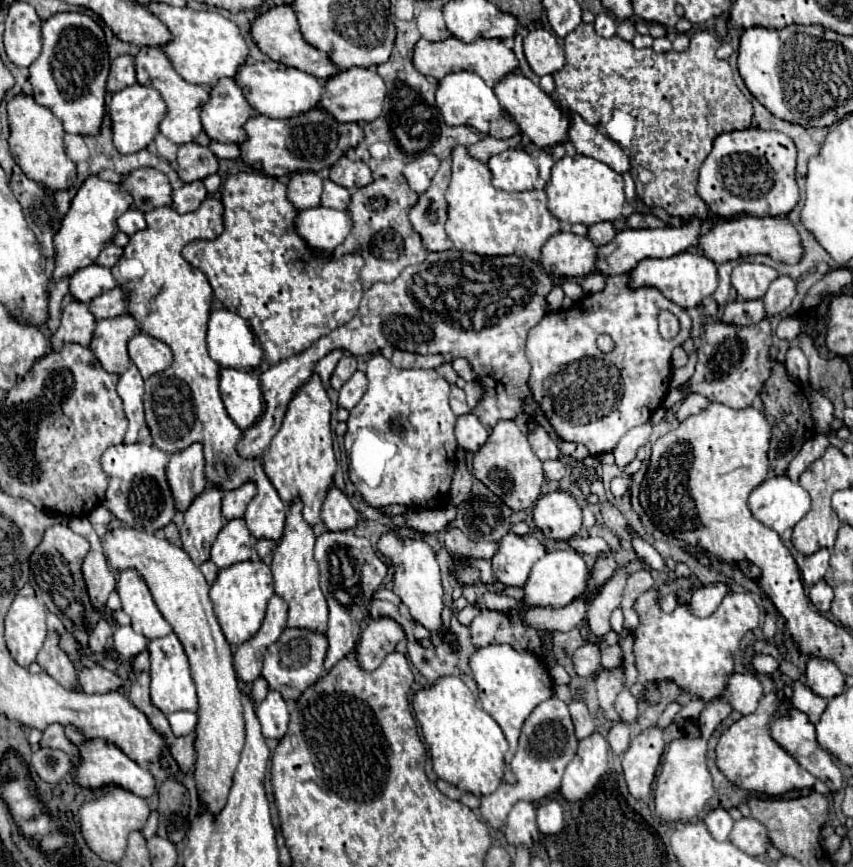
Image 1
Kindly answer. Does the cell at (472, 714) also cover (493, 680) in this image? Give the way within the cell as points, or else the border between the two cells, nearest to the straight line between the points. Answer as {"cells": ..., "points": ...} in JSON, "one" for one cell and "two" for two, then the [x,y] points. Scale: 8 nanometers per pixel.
{"cells":"two","points":[[478,698],[482,708],[496,720],[508,741],[509,751],[506,752],[507,758]]}

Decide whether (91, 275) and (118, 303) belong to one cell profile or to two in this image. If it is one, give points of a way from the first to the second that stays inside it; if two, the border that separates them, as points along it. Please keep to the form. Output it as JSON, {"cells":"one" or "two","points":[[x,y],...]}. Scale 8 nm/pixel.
{"cells":"two","points":[[89,303],[94,298],[113,290],[119,285]]}

